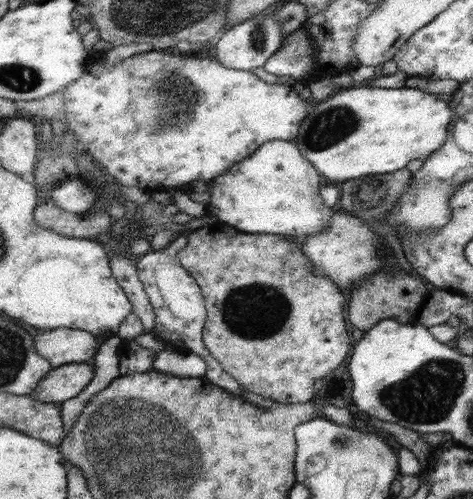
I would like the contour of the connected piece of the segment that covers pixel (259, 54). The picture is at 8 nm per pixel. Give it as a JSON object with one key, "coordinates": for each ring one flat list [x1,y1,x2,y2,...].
{"coordinates":[[257,16,252,17,242,24,232,26,216,45,216,56,218,62,225,67,231,67,234,70,248,70,266,66,268,58,279,52,284,44,285,37,280,34,282,26,276,22,276,16]]}

